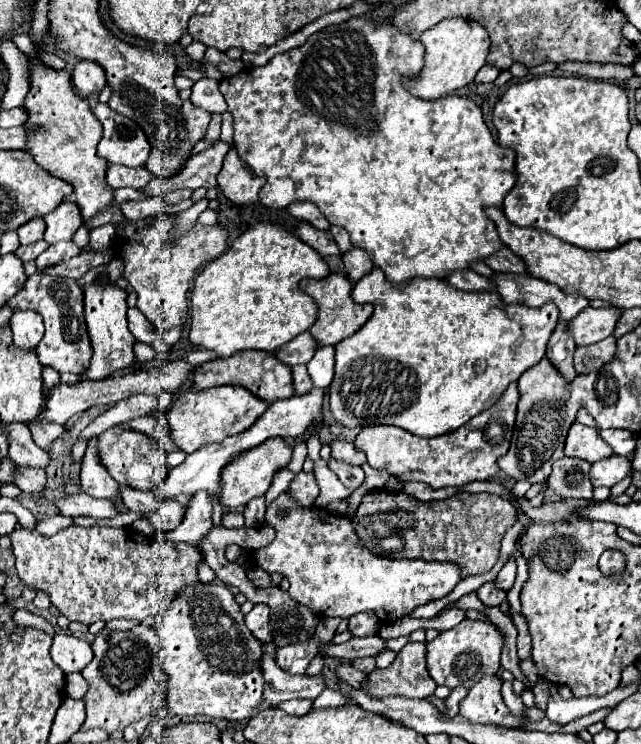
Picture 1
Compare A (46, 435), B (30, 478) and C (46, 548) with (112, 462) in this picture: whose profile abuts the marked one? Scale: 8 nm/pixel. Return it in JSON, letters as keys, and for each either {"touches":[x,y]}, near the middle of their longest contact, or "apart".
{"A":"apart","B":"apart","C":"apart"}

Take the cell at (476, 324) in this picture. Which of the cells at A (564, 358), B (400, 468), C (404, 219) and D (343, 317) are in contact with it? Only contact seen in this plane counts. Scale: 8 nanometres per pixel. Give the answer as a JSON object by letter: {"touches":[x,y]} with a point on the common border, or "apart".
{"A":{"touches":[549,337]},"B":{"touches":[442,433]},"C":{"touches":[409,282]},"D":{"touches":[357,303]}}

